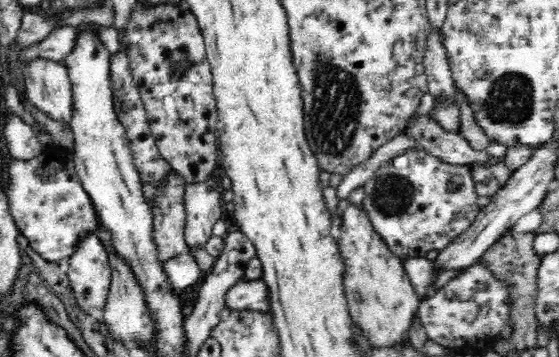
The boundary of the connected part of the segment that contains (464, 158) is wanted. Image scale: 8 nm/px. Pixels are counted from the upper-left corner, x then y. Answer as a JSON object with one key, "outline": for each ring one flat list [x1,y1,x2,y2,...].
{"outline":[[413,115,404,132,415,138,425,153,437,160,451,165,471,165,471,162,481,162,486,166,495,161,487,151,477,151,471,148,467,139,459,133,450,133,439,127,428,115]]}

